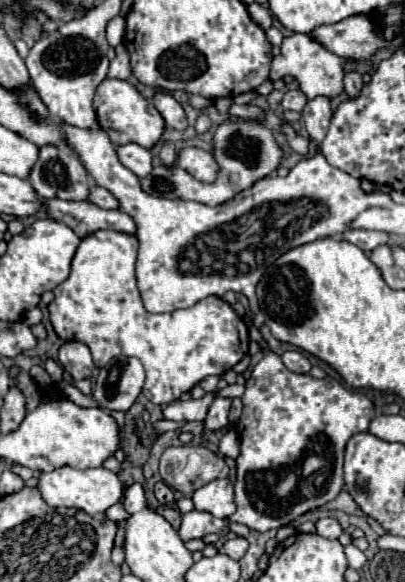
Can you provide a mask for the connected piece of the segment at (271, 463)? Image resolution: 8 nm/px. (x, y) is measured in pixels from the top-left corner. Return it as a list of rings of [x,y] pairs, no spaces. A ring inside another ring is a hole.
[[[267,347],[265,349],[265,355],[263,359],[255,365],[255,369],[251,371],[251,379],[247,381],[247,389],[245,389],[245,395],[241,397],[243,399],[243,413],[241,413],[241,419],[239,419],[239,425],[237,425],[237,431],[239,431],[239,437],[241,437],[241,457],[237,459],[237,483],[235,483],[235,497],[237,497],[237,511],[229,517],[231,521],[235,523],[243,523],[247,525],[249,529],[253,531],[269,531],[269,529],[279,529],[283,525],[293,525],[293,521],[307,513],[309,509],[317,509],[329,501],[333,501],[339,491],[343,489],[343,453],[345,453],[345,443],[347,439],[351,439],[351,435],[355,433],[363,433],[367,431],[369,427],[369,421],[375,417],[375,409],[373,409],[373,403],[357,393],[357,391],[351,391],[351,389],[345,389],[337,379],[331,379],[331,377],[325,377],[325,379],[313,379],[311,375],[299,375],[299,373],[293,373],[289,371],[281,357],[273,351],[269,351]]]

